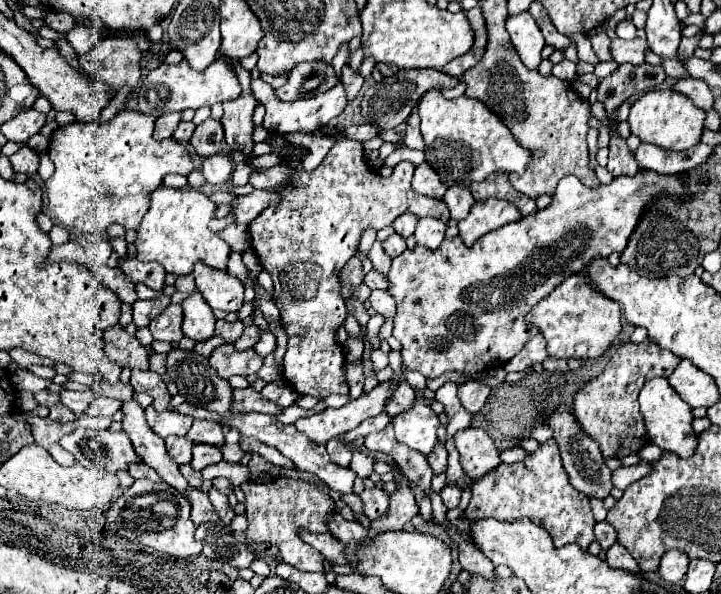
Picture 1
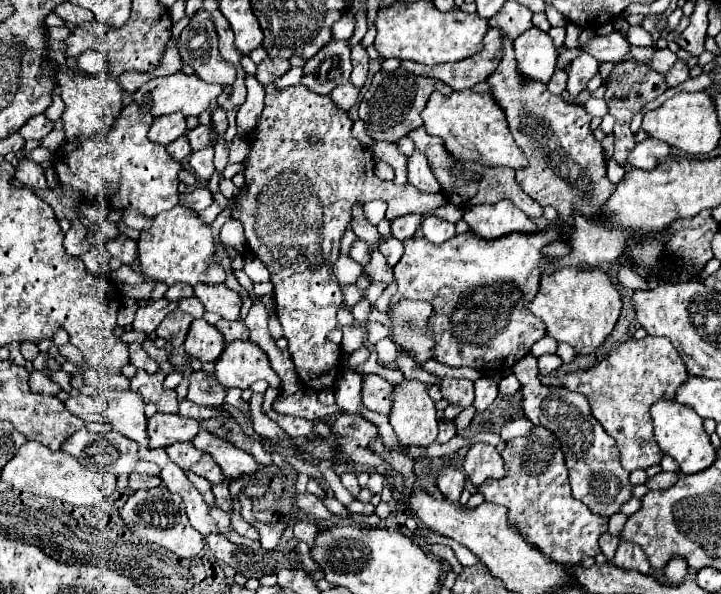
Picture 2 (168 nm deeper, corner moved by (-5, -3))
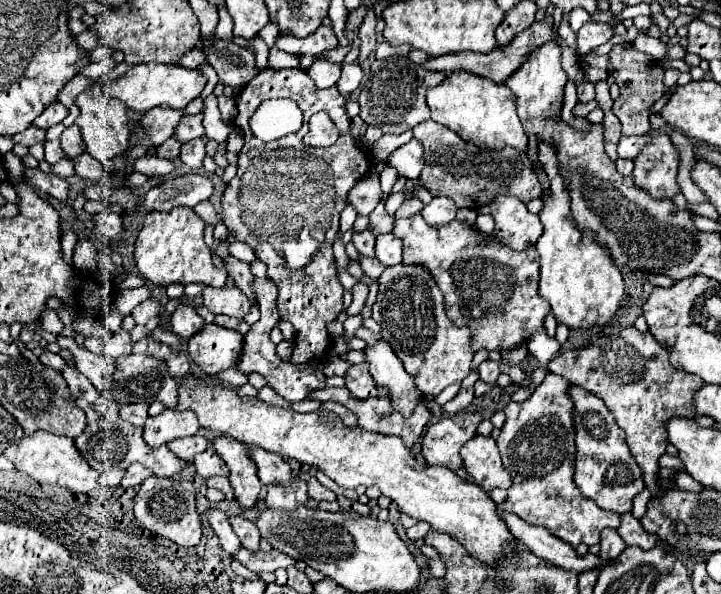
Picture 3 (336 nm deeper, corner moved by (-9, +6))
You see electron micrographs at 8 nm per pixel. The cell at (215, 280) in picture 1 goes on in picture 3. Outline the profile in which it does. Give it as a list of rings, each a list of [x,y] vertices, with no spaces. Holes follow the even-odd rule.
[[[206,286],[202,290],[202,298],[204,298],[204,306],[212,314],[244,318],[252,308],[252,302],[248,300],[248,296],[244,296],[244,292],[240,292],[238,288],[226,290],[226,288],[210,288],[210,286]]]

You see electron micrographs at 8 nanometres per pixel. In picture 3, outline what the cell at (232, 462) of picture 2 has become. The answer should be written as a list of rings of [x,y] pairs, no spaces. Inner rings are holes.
[[[224,436],[214,438],[212,446],[230,468],[228,478],[234,490],[234,500],[242,508],[252,508],[260,500],[262,482],[256,474],[256,464],[248,458],[248,446]]]

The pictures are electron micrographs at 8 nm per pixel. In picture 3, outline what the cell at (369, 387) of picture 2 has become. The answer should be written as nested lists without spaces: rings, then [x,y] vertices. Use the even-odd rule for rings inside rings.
[[[360,362],[360,364],[350,366],[348,372],[344,374],[344,378],[346,378],[346,386],[352,392],[352,396],[356,396],[360,400],[378,396],[376,384],[374,384],[374,380],[372,380],[372,376],[368,372],[368,364]]]

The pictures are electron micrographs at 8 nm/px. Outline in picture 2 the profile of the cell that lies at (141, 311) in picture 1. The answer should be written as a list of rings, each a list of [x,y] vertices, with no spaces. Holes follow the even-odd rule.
[[[166,297],[158,299],[158,301],[148,301],[148,303],[140,305],[140,309],[136,313],[136,319],[132,323],[132,329],[150,335],[162,323],[162,319],[170,311],[174,311],[176,307],[178,307],[178,303],[176,301],[168,301]]]

